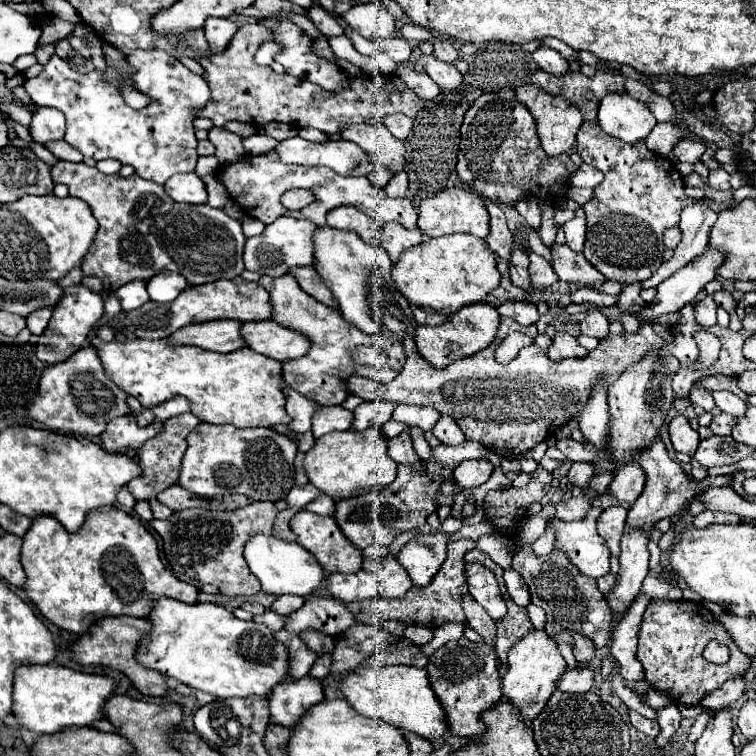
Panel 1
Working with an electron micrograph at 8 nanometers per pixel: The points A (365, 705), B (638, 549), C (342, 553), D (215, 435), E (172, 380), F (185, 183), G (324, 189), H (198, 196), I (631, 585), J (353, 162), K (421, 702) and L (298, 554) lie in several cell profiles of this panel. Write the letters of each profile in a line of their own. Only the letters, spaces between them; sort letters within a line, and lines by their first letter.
A K
B I
C
D
E
F H
G
J
L

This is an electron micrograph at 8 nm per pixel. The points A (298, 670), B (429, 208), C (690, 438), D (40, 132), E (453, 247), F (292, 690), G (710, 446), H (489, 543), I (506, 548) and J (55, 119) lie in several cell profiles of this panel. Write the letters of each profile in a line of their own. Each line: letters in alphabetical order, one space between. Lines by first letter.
A
B
C
D J
E
F
G
H I

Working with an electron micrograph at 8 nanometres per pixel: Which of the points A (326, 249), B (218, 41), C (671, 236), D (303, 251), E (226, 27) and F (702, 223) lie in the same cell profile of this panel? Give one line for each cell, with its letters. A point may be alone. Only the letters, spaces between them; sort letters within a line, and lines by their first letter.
A
B E
C
D
F

